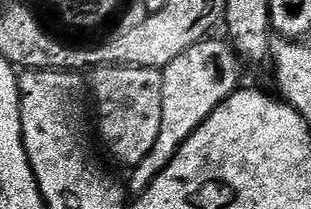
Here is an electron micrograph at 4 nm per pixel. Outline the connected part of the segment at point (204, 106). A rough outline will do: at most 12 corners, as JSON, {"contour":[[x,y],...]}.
{"contour":[[209,37],[162,69],[162,125],[131,168],[145,191],[238,90],[231,42]]}

